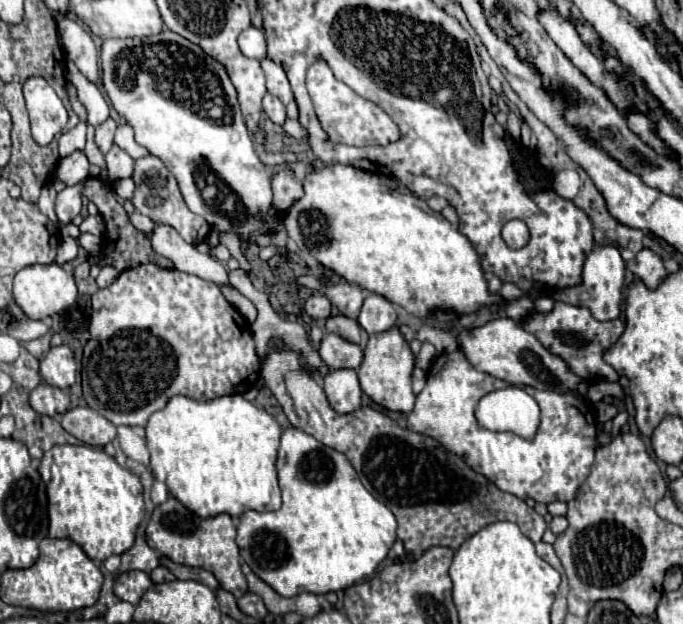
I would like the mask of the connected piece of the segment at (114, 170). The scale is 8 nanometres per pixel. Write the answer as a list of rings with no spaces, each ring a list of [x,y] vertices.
[[[112,145],[112,149],[106,153],[106,171],[108,171],[108,177],[112,181],[118,181],[118,179],[126,179],[126,177],[132,177],[132,167],[134,167],[134,159],[122,151],[118,145]]]

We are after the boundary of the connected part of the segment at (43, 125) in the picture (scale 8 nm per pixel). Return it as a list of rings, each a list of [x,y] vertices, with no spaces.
[[[28,77],[24,83],[24,99],[30,115],[32,137],[36,143],[48,145],[68,121],[60,97],[44,77]]]

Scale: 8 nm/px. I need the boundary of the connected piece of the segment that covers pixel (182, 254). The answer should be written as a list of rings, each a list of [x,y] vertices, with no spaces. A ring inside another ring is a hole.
[[[156,225],[152,231],[152,247],[156,253],[168,257],[178,271],[192,273],[204,281],[216,285],[228,285],[228,269],[206,253],[200,253],[196,245],[180,239],[178,231],[168,225]]]

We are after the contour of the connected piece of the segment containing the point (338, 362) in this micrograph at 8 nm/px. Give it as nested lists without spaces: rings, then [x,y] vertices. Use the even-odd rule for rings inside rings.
[[[336,333],[324,335],[318,353],[330,369],[342,369],[342,367],[358,369],[362,363],[362,347],[348,343],[346,339],[342,339]]]

